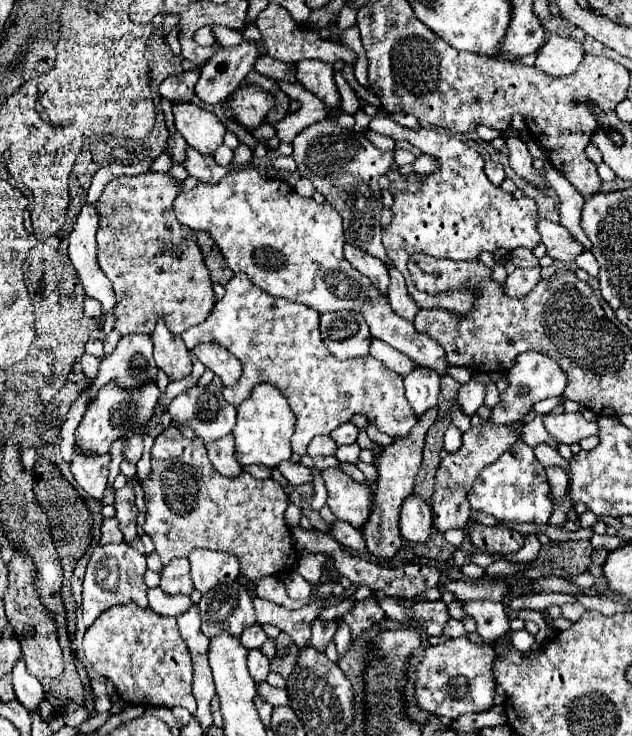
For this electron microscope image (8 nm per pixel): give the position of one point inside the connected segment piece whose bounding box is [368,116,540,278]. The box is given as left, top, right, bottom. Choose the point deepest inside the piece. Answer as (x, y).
(457, 212)

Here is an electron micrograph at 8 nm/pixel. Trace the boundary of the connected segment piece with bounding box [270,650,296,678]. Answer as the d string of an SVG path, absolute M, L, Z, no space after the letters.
M290 650L290 652L284 654L282 658L272 658L272 660L270 660L270 670L272 670L272 672L278 672L280 676L286 678L286 676L292 672L294 656L296 656L296 650Z

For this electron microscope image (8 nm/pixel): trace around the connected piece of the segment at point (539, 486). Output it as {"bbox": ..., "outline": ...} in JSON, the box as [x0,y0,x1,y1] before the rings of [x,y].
{"bbox":[470,440,556,524],"outline":[[[518,440],[508,448],[496,462],[482,470],[484,474],[484,498],[470,498],[474,510],[492,514],[498,522],[532,522],[546,524],[556,504],[552,498],[552,488],[546,478],[544,466],[536,460],[532,448]]]}

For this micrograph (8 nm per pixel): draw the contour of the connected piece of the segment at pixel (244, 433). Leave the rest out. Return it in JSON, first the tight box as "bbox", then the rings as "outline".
{"bbox":[232,384,296,468],"outline":[[[270,384],[254,386],[248,400],[244,400],[236,408],[236,412],[236,426],[232,434],[236,436],[236,460],[242,466],[264,464],[272,468],[278,462],[290,458],[290,436],[294,434],[296,416],[294,412],[290,412],[286,398],[276,388],[272,388]]]}

